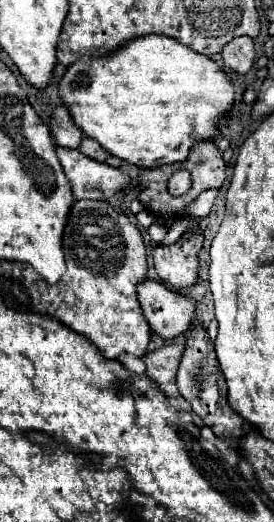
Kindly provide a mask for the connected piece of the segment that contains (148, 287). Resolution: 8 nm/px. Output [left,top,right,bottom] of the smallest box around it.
[137,279,195,339]

